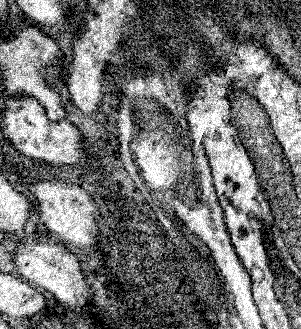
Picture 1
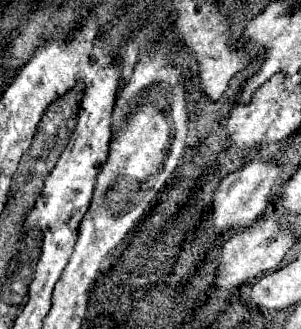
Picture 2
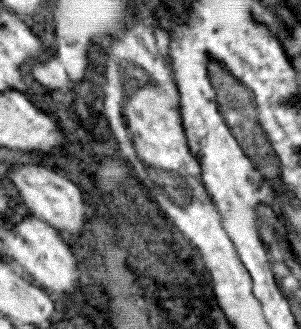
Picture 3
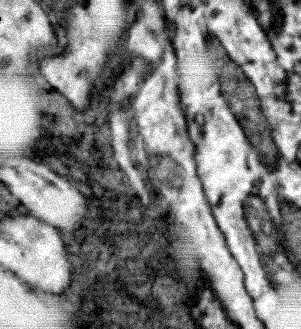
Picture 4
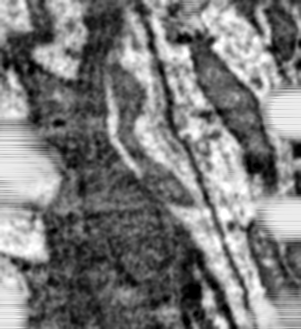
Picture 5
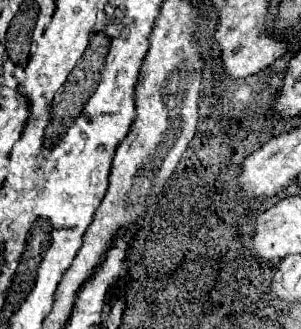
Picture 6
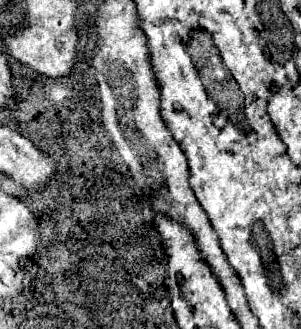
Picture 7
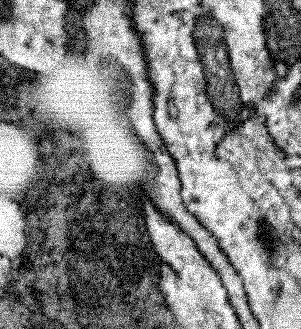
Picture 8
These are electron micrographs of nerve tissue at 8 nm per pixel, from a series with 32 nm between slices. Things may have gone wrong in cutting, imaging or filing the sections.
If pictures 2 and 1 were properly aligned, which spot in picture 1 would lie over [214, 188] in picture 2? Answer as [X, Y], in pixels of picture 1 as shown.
[87, 194]

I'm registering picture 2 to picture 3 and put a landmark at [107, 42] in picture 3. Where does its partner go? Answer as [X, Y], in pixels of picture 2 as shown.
[186, 61]

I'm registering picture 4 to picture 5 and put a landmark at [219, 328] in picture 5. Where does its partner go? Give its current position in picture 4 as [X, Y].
[217, 316]

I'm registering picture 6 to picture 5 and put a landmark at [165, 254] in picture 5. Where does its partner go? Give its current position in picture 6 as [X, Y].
[139, 257]

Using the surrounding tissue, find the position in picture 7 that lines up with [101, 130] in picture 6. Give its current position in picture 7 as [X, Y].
[199, 130]

